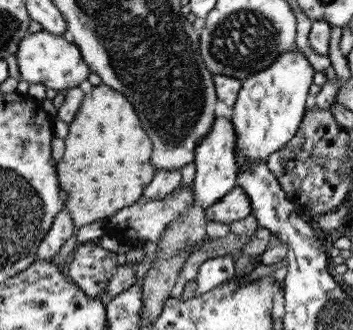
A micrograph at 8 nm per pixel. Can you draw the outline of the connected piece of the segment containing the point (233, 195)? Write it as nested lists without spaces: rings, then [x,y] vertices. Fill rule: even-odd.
[[[237,186],[231,192],[227,192],[217,203],[212,204],[205,213],[206,218],[211,222],[230,225],[237,220],[243,220],[249,212],[252,212],[249,197],[243,188]]]

